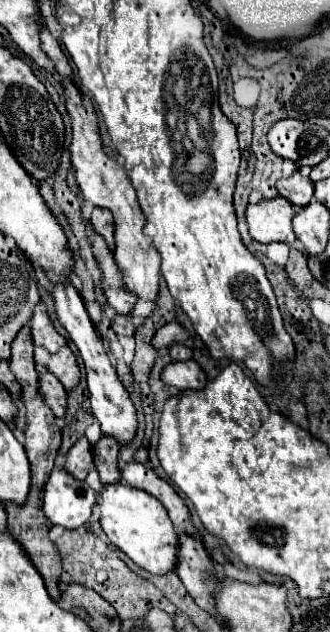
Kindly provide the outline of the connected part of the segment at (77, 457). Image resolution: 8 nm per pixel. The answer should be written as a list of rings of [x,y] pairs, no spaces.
[[[81,437],[81,439],[69,449],[69,453],[65,455],[65,465],[63,465],[63,469],[65,469],[71,477],[75,477],[75,479],[79,479],[79,481],[83,481],[83,479],[89,475],[89,471],[95,469],[93,457],[91,457],[91,445],[89,445],[89,441],[87,441],[85,437]]]

